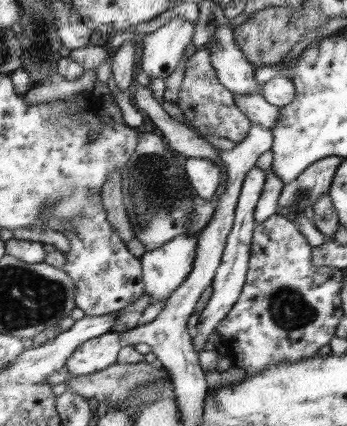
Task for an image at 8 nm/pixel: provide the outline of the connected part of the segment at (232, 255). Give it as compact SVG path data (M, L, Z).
M255 166L251 171L247 172L243 180L240 194L236 203L236 210L234 211L234 222L232 230L229 232L225 249L222 255L221 265L216 269L212 281L212 292L207 306L199 314L199 324L197 325L197 335L193 337L193 348L199 353L204 351L203 348L209 340L209 336L222 323L231 312L231 308L235 306L239 295L242 294L242 287L246 283L246 275L249 270L249 261L251 255L251 241L254 227L256 226L254 220L254 209L259 201L261 192L264 188L266 180L266 171L261 170Z

